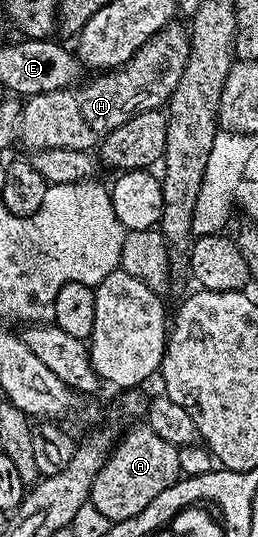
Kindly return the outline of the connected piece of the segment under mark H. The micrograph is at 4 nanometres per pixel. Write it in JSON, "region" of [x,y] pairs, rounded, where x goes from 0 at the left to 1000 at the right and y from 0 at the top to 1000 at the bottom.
{"region":[[[717,43],[636,47],[488,119],[380,138],[368,149],[298,160],[140,175],[85,194],[85,212],[62,240],[66,259],[101,279],[213,276],[217,279],[376,277],[450,235],[481,235],[496,220],[647,192],[729,117],[736,63]]]}

